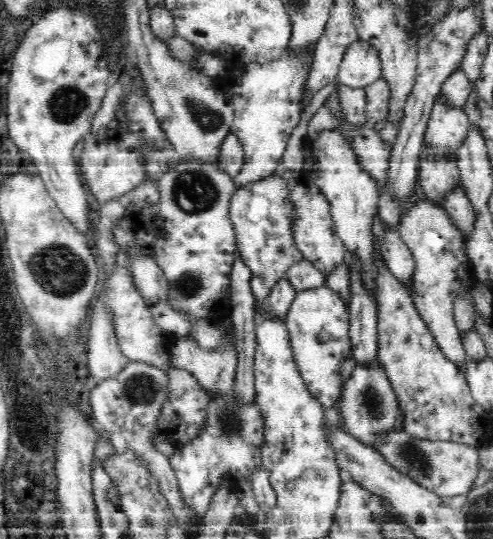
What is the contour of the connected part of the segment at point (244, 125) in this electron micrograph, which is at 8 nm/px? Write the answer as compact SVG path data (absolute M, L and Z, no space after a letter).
M316 44L306 45L302 52L288 50L276 61L245 65L236 82L229 83L233 94L231 105L235 112L231 130L242 141L245 152L244 164L235 176L236 186L278 171L286 142L300 122L303 90L316 57Z

